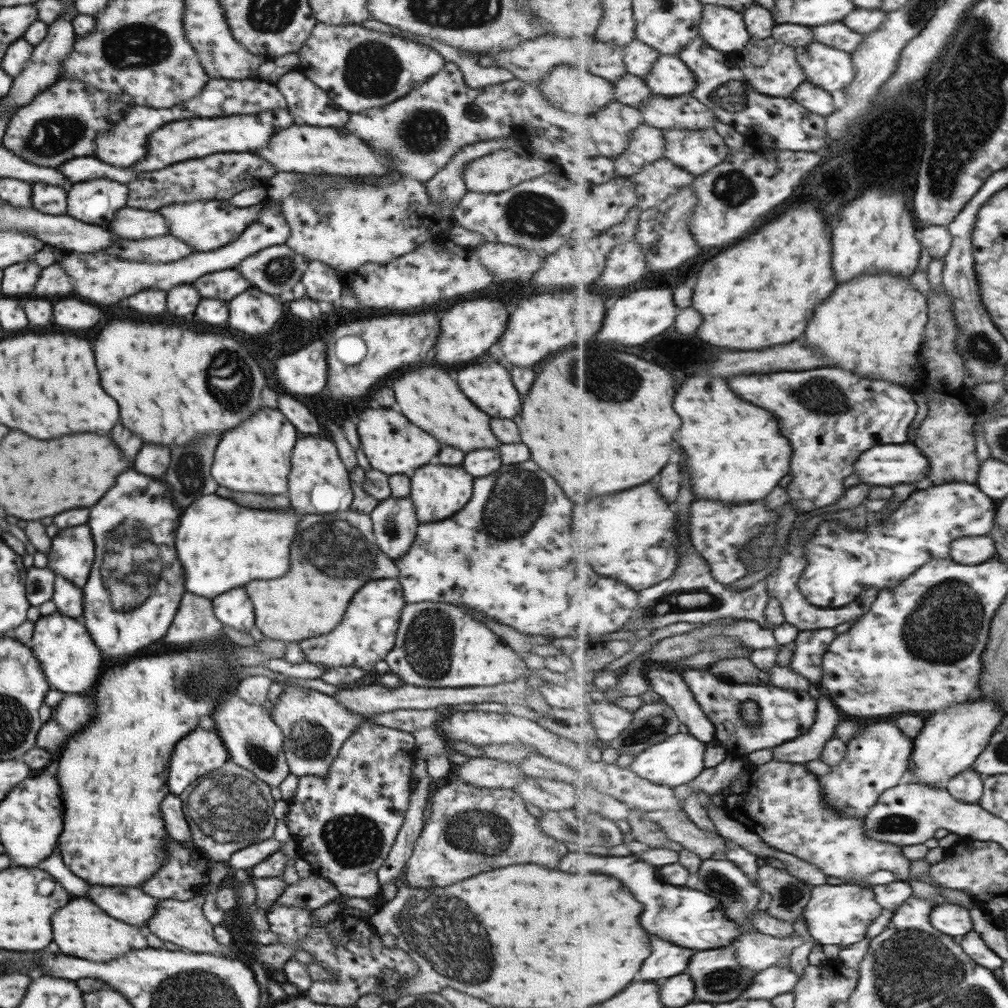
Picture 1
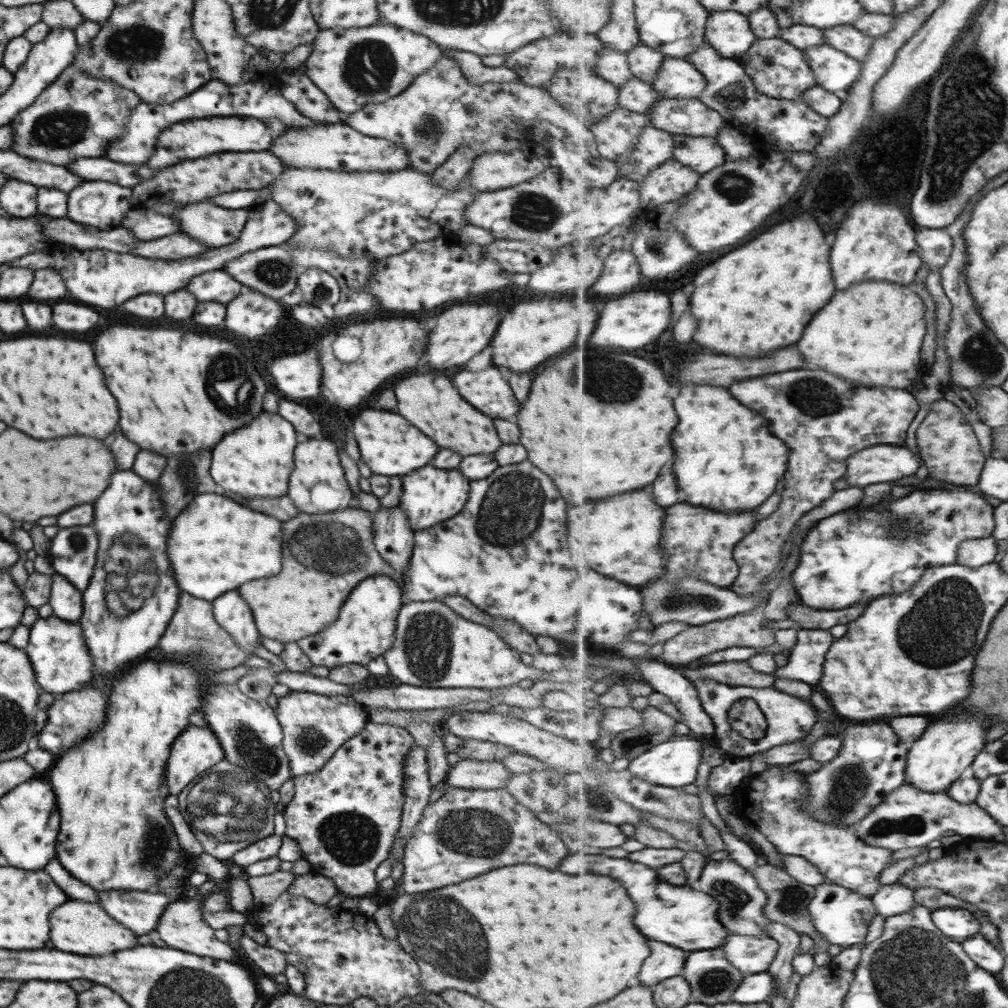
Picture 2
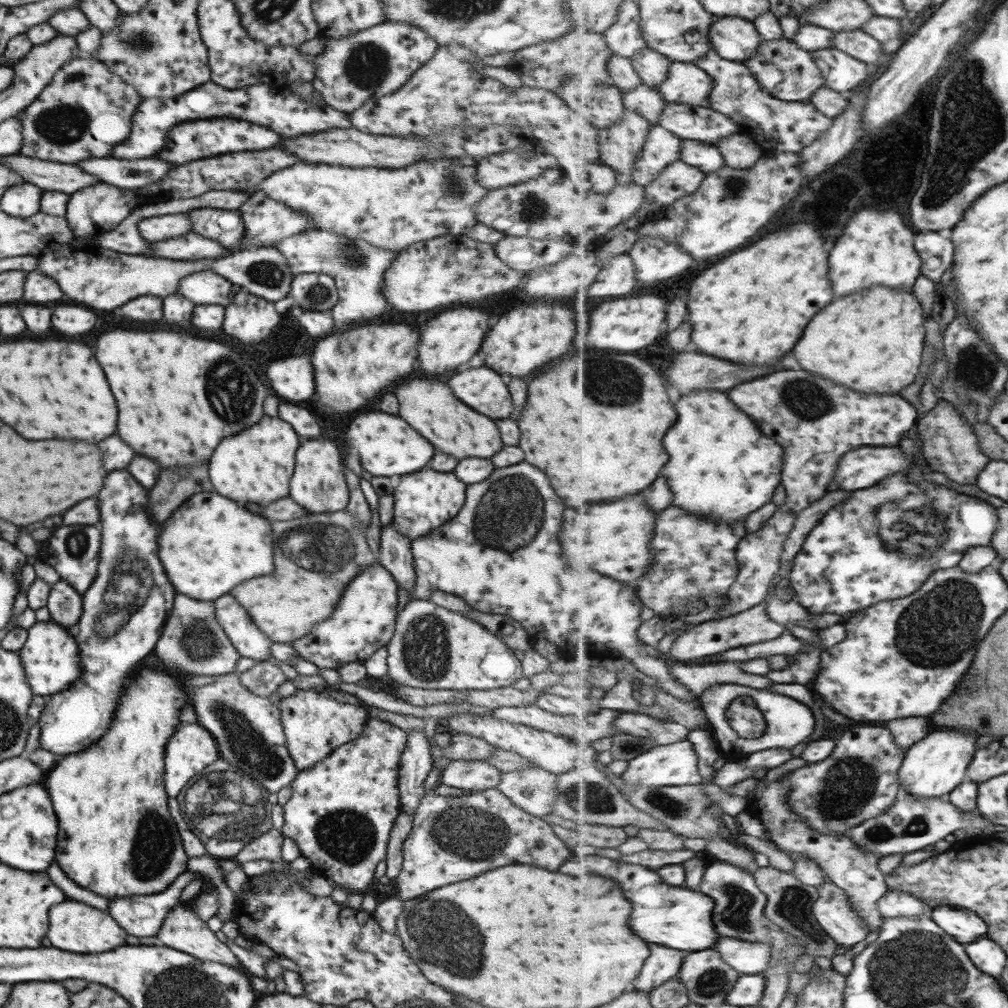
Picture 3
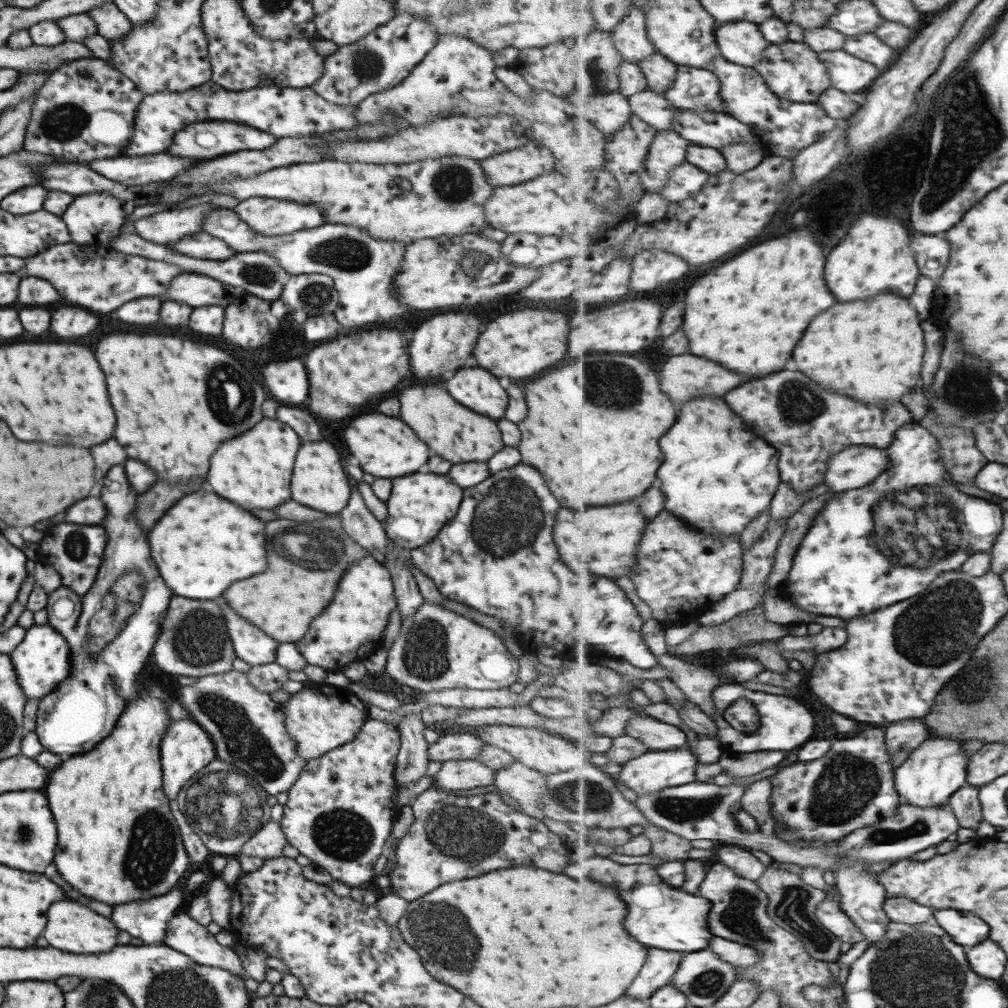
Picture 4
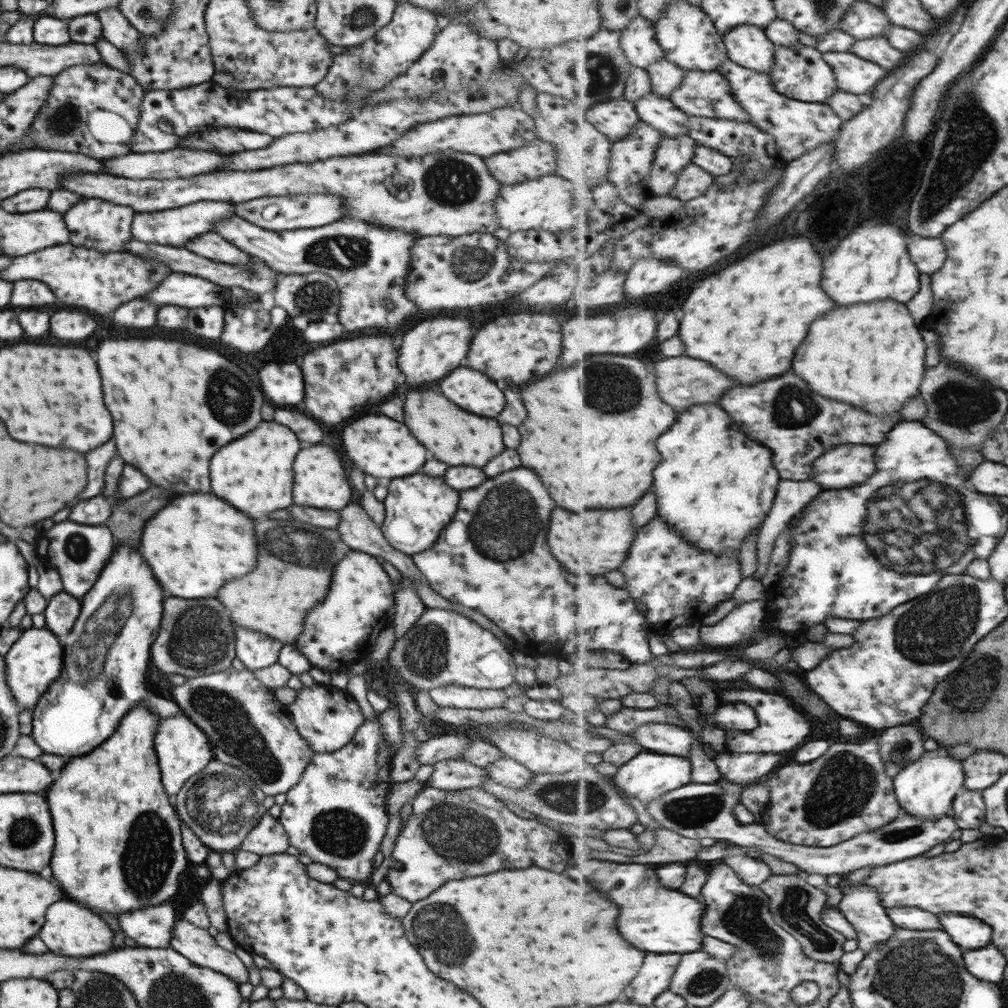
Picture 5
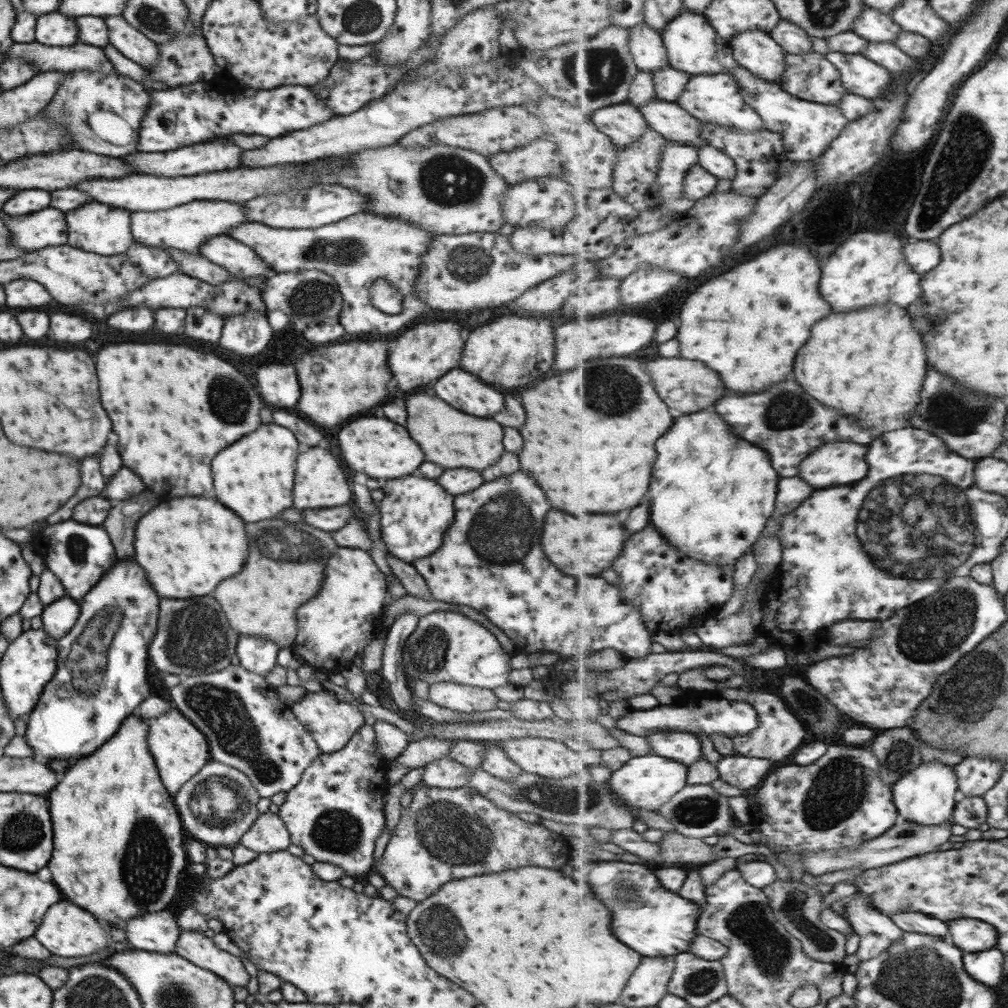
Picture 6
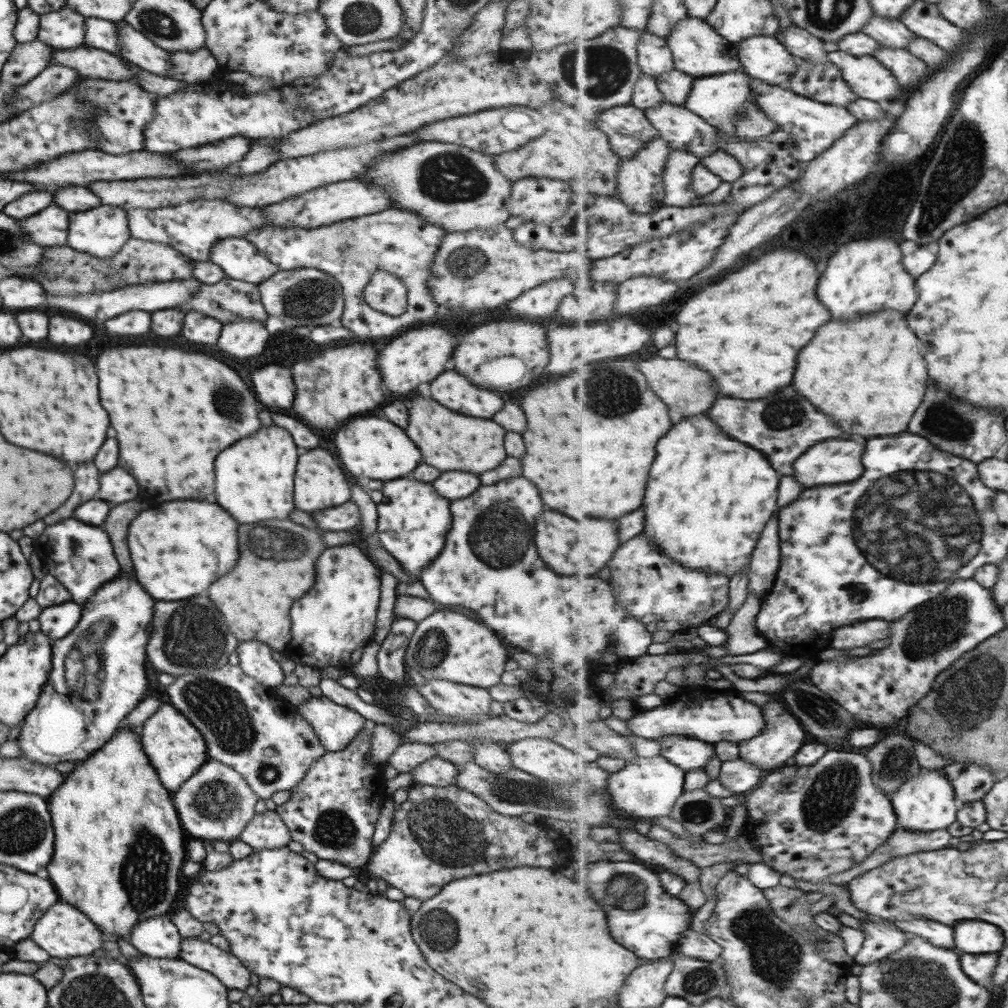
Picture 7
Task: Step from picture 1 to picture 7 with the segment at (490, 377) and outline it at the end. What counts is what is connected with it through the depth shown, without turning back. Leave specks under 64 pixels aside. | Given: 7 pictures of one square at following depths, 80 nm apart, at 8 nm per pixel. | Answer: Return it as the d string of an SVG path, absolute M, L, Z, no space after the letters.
M443 372L443 376L439 374L429 384L429 396L453 412L477 418L491 418L503 404L495 392L473 386L457 372Z

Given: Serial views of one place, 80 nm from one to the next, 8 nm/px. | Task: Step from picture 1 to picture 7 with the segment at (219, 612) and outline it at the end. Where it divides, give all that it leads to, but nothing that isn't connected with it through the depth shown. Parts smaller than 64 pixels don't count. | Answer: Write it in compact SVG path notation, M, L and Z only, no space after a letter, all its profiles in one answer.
M255 640L241 642L234 650L238 656L239 668L266 687L275 688L283 680L279 663L271 657L271 648Z

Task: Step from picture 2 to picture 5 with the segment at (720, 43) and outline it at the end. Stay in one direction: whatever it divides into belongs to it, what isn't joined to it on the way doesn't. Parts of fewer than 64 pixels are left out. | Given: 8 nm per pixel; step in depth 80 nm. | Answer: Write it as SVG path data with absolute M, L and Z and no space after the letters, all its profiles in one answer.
M751 24L737 26L725 34L724 40L730 61L770 74L772 66L775 65L777 46L769 40L766 29Z

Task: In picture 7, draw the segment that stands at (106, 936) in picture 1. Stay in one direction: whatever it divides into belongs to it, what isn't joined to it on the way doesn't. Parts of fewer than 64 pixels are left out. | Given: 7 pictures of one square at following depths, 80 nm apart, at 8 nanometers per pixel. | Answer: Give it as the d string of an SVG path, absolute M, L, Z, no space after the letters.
M53 904L35 924L31 936L29 936L39 948L43 948L49 956L55 958L71 958L71 956L87 956L101 948L101 932L93 922L87 920L85 914L75 910L69 904Z

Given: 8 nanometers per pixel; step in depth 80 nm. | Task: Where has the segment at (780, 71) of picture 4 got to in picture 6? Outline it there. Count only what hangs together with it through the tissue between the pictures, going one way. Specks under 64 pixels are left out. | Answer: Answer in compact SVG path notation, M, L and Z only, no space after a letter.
M787 53L785 61L787 68L779 83L783 90L795 97L833 105L850 93L845 89L839 69L821 53Z

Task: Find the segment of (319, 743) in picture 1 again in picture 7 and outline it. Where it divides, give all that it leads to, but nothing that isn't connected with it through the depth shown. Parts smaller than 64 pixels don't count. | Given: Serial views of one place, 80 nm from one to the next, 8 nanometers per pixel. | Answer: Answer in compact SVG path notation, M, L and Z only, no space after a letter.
M309 697L303 704L294 706L296 712L316 734L318 741L326 751L335 752L345 748L351 739L364 727L367 722L354 710L339 706L327 697Z

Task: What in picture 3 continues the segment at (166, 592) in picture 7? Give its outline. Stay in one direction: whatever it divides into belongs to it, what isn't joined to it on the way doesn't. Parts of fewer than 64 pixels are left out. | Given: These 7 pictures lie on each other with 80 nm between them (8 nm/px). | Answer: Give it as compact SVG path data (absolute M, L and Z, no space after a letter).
M197 492L189 500L185 500L185 504L181 504L173 512L173 516L163 524L163 530L157 538L157 546L159 546L157 556L175 592L193 596L195 600L215 600L227 594L239 582L255 576L265 576L273 570L271 524L265 518L249 514L247 510L239 508L233 500L213 492Z

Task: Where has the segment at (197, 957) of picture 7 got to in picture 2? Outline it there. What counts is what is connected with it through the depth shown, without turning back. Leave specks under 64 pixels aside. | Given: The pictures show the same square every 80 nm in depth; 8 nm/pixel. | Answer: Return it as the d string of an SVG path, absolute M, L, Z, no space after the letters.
M212 877L196 887L196 893L192 898L181 901L179 899L169 901L157 919L154 930L157 931L159 938L165 942L167 947L182 950L197 956L206 956L217 960L231 961L233 958L233 948L227 943L221 942L214 936L214 930L202 919L202 902L204 897L211 894L218 886Z

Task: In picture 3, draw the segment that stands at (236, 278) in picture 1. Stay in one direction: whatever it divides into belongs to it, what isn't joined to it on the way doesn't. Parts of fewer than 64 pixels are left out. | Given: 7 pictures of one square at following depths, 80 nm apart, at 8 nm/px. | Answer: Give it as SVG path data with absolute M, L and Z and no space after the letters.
M204 270L181 278L175 292L185 296L185 300L191 300L193 304L216 304L224 307L233 300L239 289L239 285L231 284L210 270Z

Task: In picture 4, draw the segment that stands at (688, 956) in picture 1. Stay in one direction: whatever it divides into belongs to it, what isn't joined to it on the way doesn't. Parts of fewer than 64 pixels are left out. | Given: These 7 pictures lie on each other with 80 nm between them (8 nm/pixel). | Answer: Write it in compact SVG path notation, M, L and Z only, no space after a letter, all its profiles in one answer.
M651 948L645 968L641 970L641 976L633 982L633 986L628 989L627 996L647 1002L656 990L672 983L677 971L680 970L684 955L685 953L681 951Z

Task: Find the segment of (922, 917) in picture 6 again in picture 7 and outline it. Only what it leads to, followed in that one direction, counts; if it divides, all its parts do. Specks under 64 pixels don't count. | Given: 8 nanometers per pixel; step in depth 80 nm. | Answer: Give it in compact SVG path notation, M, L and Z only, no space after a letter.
M919 919L895 921L894 924L906 932L925 937L933 944L945 948L956 948L954 928L934 920Z

